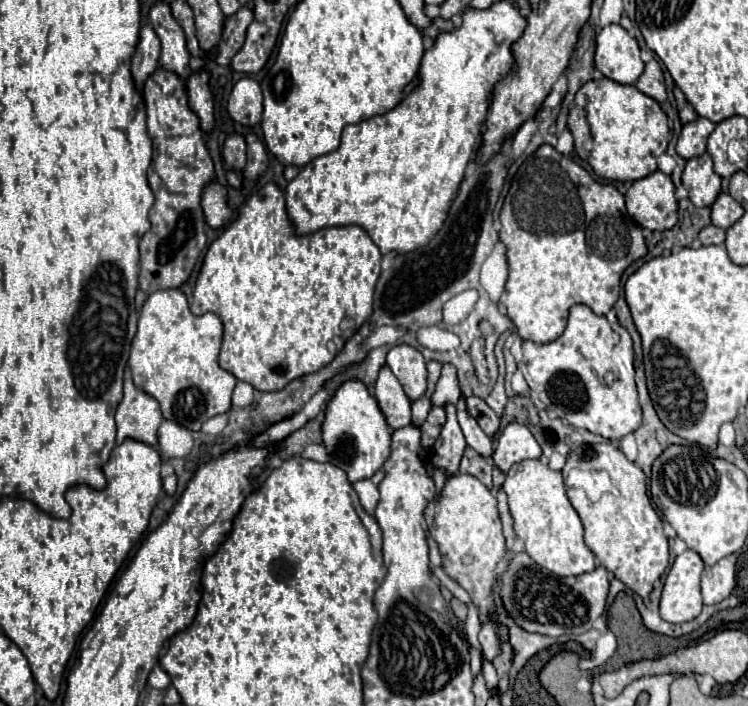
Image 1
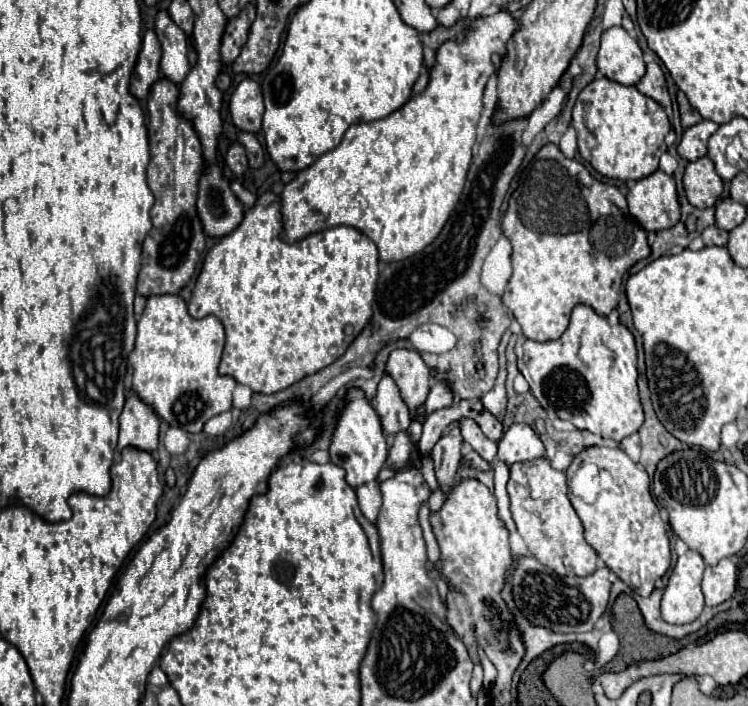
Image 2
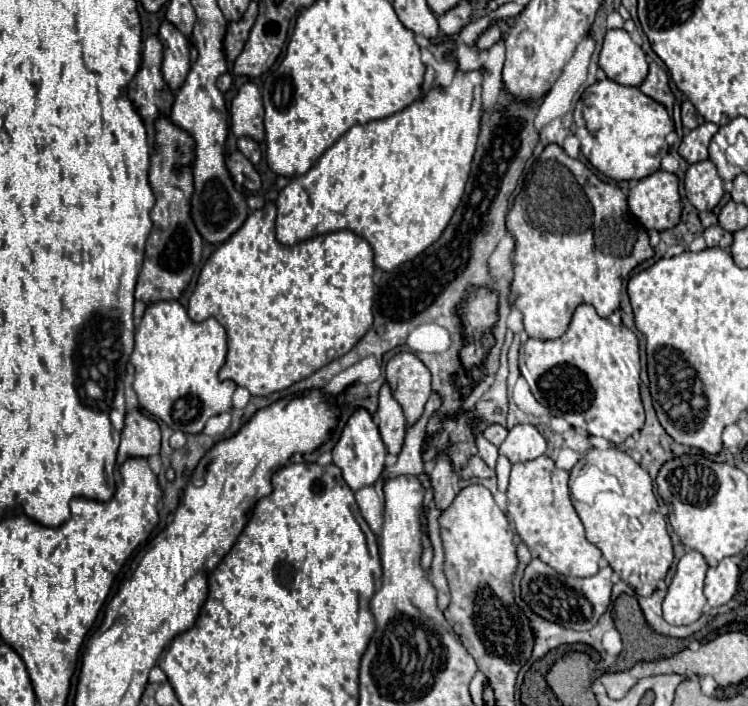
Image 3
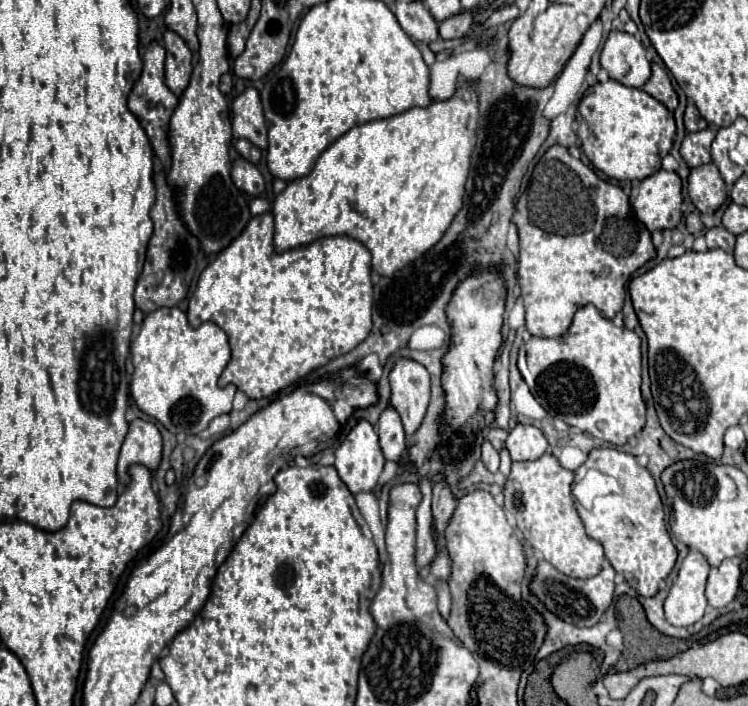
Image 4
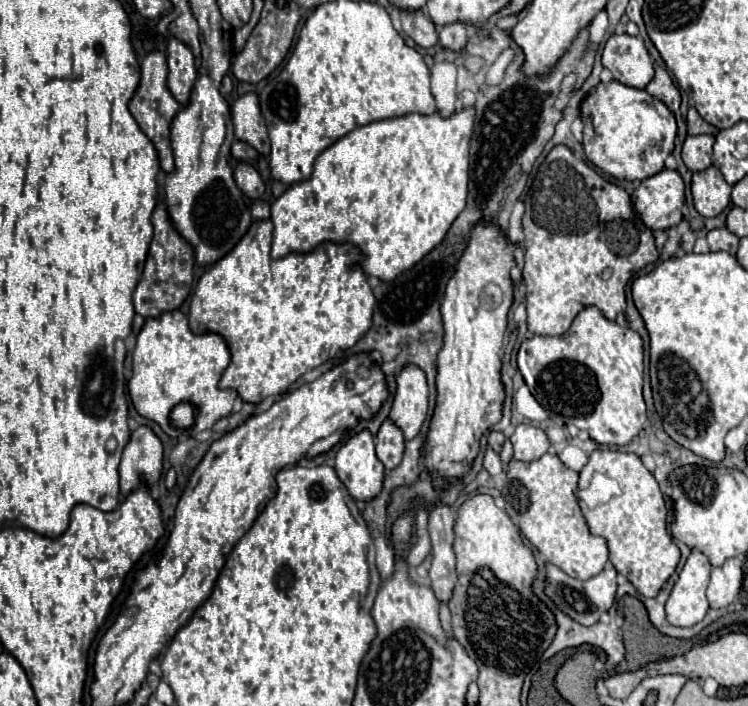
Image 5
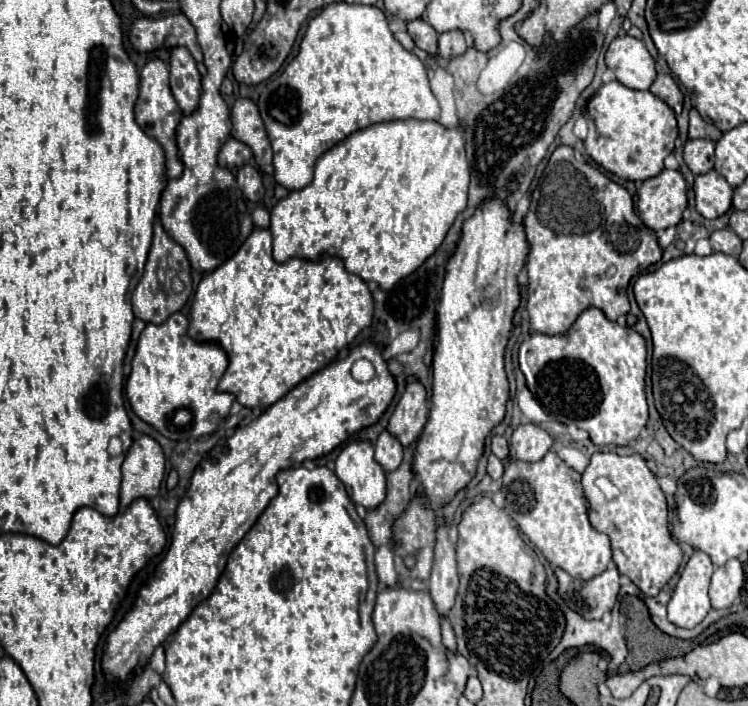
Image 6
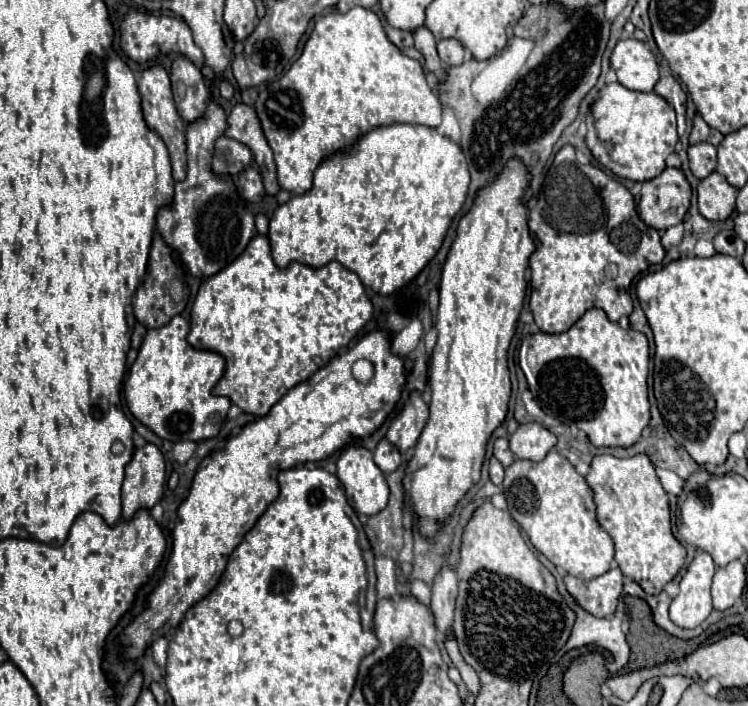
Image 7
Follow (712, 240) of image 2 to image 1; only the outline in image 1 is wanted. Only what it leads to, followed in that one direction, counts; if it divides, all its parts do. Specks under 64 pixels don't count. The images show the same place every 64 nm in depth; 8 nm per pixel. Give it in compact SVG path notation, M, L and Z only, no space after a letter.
M706 226L706 228L702 228L700 230L700 242L704 244L704 246L710 246L710 244L718 244L718 246L722 246L724 244L724 240L726 240L726 232L722 230L722 228L716 228L716 226Z

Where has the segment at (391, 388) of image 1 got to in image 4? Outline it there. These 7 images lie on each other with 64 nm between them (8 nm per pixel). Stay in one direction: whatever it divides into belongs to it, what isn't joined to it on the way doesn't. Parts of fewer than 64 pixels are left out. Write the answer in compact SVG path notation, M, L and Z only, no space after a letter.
M388 406L378 420L378 438L380 438L380 450L386 458L386 462L400 462L404 450L406 450L406 434L400 422L398 412Z

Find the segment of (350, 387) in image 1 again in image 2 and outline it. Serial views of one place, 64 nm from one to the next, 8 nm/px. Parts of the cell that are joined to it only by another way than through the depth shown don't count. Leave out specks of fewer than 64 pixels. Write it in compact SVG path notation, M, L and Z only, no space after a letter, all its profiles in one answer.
M352 388L348 392L346 406L340 414L340 422L336 426L328 452L330 452L330 460L336 466L342 466L346 470L346 480L348 484L352 484L352 488L358 488L366 482L374 482L378 478L378 472L388 458L388 444L386 444L386 436L382 432L378 414L374 412L372 404L364 398L362 390Z

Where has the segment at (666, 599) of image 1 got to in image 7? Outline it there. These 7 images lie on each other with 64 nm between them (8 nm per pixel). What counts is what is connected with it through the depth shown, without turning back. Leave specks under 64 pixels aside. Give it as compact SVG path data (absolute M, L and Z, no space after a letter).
M698 552L692 564L688 566L688 572L684 574L680 582L680 594L672 600L670 604L670 620L680 626L680 628L696 628L700 626L712 612L712 596L710 596L710 586L712 586L712 576L714 576L714 562L708 552Z

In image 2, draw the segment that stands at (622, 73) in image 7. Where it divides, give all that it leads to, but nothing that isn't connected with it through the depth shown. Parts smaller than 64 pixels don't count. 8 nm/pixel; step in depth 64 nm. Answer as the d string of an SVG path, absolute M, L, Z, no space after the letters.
M620 26L604 30L598 68L606 78L624 86L636 86L646 72L638 42Z

